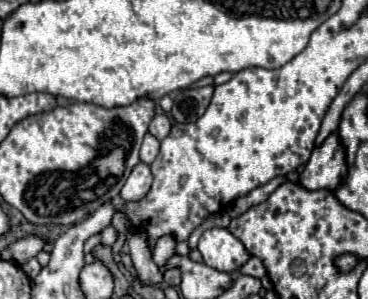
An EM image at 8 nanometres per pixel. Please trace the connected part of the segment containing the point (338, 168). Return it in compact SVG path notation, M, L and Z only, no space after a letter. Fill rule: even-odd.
M336 132L312 150L308 164L300 174L300 184L308 190L336 190L346 180L346 148Z

